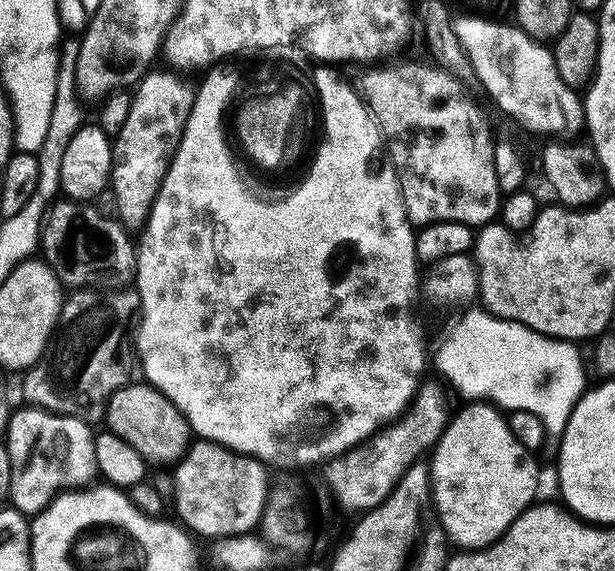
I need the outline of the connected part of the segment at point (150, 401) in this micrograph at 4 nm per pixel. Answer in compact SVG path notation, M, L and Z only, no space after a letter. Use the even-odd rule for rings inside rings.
M128 383L123 389L117 389L106 402L104 410L105 428L120 435L124 443L132 443L136 451L148 463L173 466L181 461L182 456L192 444L190 424L184 415L170 402L165 395L149 383L134 385Z

